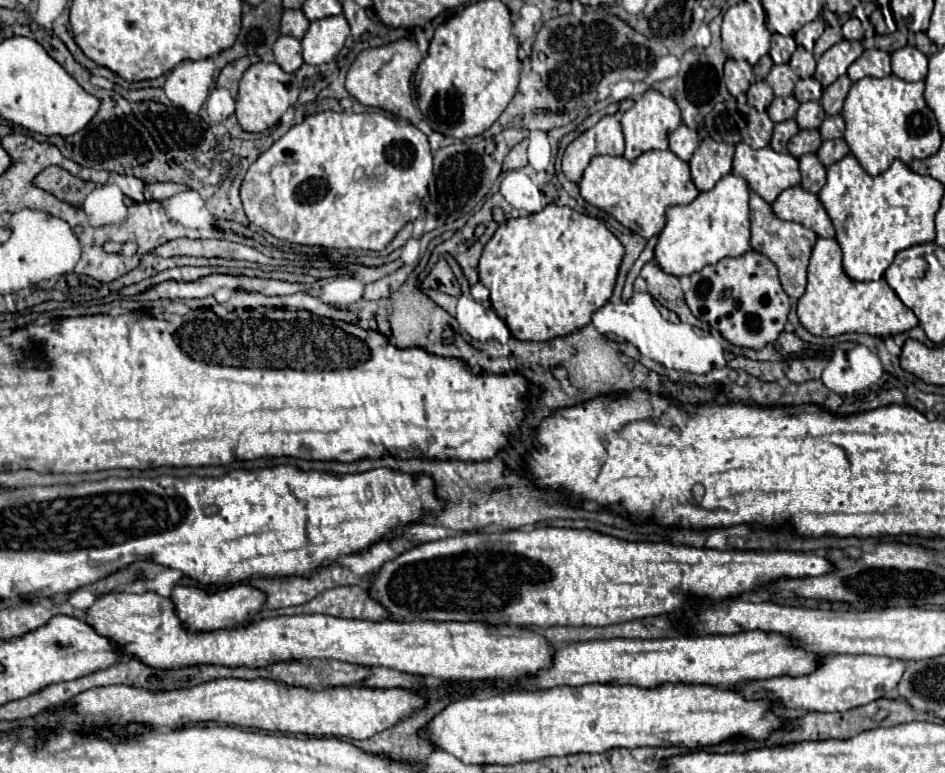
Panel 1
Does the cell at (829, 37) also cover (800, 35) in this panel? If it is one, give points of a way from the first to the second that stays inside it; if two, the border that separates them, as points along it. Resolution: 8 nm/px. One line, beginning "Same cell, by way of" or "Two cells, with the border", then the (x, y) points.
Two cells, with the border (812, 52), (815, 46), (815, 42), (817, 42), (817, 40), (821, 37), (821, 34), (825, 32), (825, 26)

